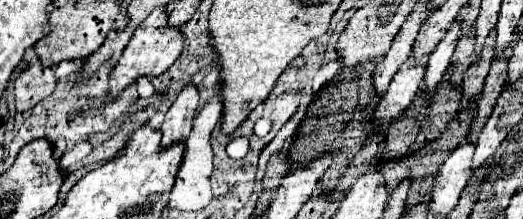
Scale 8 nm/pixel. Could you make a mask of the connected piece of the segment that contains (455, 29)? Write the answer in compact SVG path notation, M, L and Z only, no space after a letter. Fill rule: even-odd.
M455 22L455 24L447 30L445 38L437 44L435 52L431 54L429 66L427 66L427 72L425 72L425 80L423 80L425 86L427 86L427 94L429 94L429 96L433 96L435 86L441 82L441 78L443 78L447 66L451 64L451 56L453 56L453 52L455 52L455 44L457 44L459 38L461 38L461 24Z

